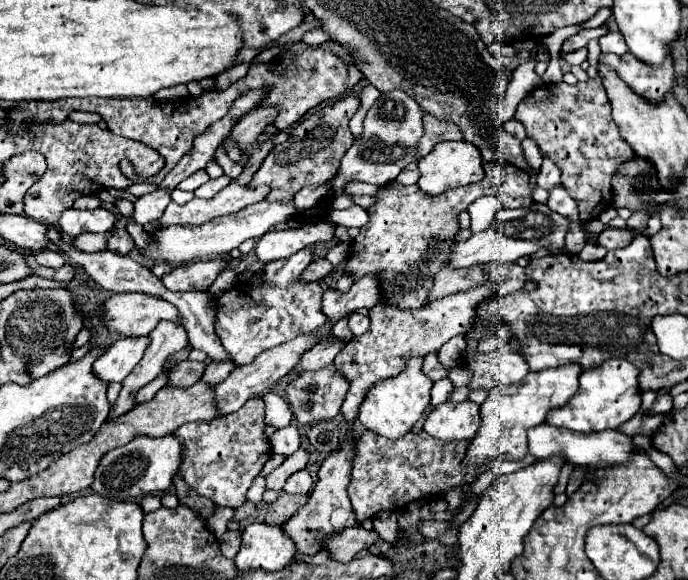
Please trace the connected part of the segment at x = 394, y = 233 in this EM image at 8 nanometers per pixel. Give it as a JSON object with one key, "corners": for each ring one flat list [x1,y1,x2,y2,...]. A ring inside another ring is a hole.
{"corners":[[486,163,486,177,480,183,468,187,456,187,456,191,446,191,436,199,428,199,418,185,398,185,396,181,384,185,376,199,378,203,368,209,370,221,360,229,360,235,352,241,352,253,344,263,344,271,352,275,354,281,376,275,382,291,382,303,398,309,420,309,426,303,444,299,454,293,468,291,488,281,488,271,484,265,472,265,466,269,454,269,448,265,454,239,460,231,458,215,478,197,496,195,503,208,516,209,530,207,532,195,526,171,512,167,508,163]]}

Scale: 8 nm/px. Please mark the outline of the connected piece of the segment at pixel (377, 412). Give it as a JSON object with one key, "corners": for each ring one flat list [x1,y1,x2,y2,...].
{"corners":[[412,359,412,363,396,377,386,379,384,383,376,383,372,391,368,391,368,397,364,399,364,405,360,405,358,421,378,435,386,439,400,439,404,437,414,423,424,415,426,407,430,405,430,389,432,381,420,371,422,359]]}

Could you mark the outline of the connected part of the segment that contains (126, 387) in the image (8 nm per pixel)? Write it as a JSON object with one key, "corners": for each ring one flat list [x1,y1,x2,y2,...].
{"corners":[[160,321,160,325,150,333,150,345,142,357,142,361,132,369,132,373,122,381,122,391,118,401,114,403,110,417,124,415,134,407,134,395,140,387,156,379,164,373,166,361,182,351,188,345,188,333,180,323]]}

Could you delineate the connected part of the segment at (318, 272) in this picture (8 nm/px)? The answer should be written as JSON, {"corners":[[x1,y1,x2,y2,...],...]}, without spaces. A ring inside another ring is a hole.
{"corners":[[318,257,308,265,308,269,304,269,304,281,320,281,324,275,328,275,328,271,330,271,328,259]]}

